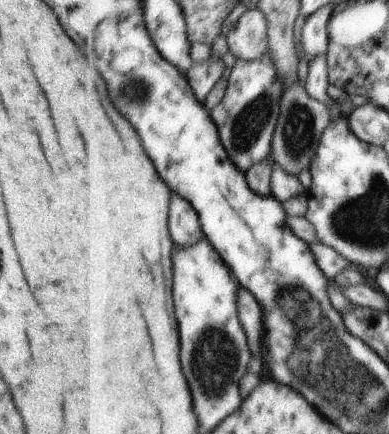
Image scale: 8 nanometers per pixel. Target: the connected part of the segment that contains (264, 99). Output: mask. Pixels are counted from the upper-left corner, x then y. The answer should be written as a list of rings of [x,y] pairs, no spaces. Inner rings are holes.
[[[269,52],[257,60],[237,59],[228,82],[222,101],[210,112],[229,156],[242,171],[249,172],[272,155],[272,141],[281,116],[284,82],[278,77]]]

